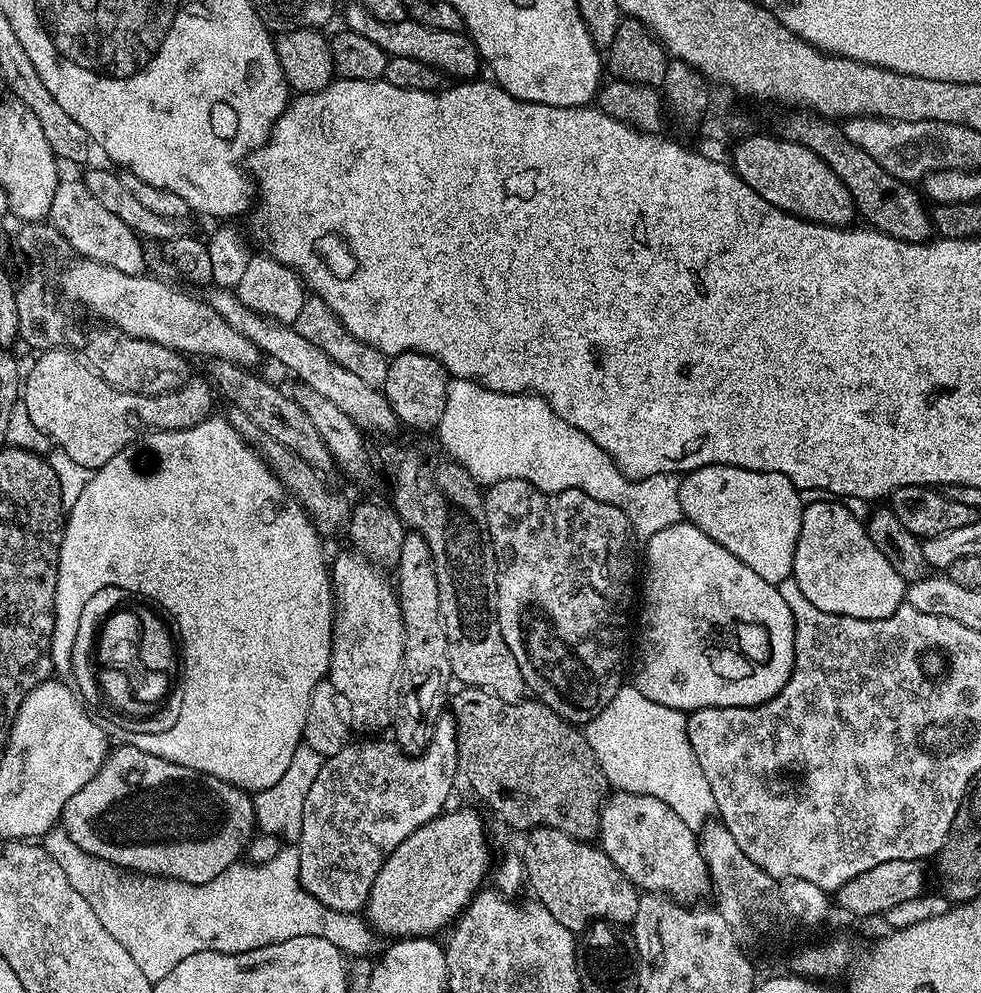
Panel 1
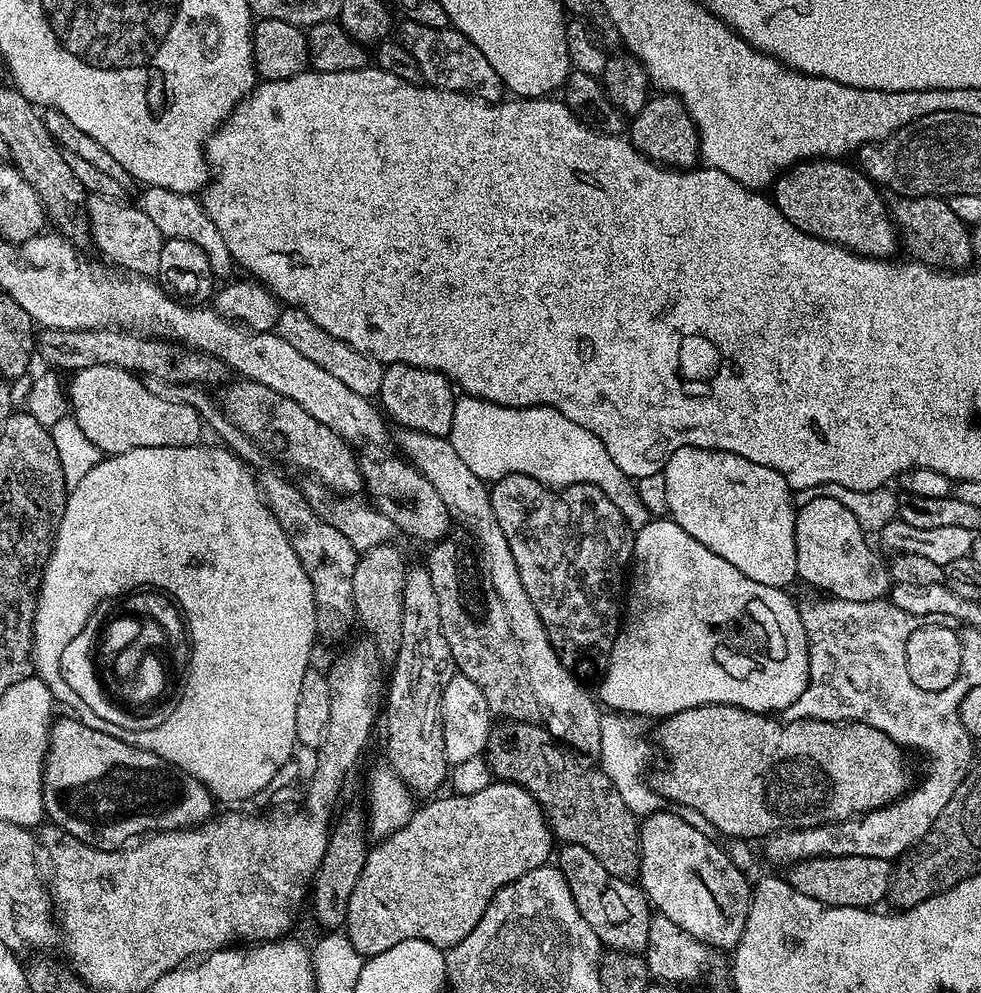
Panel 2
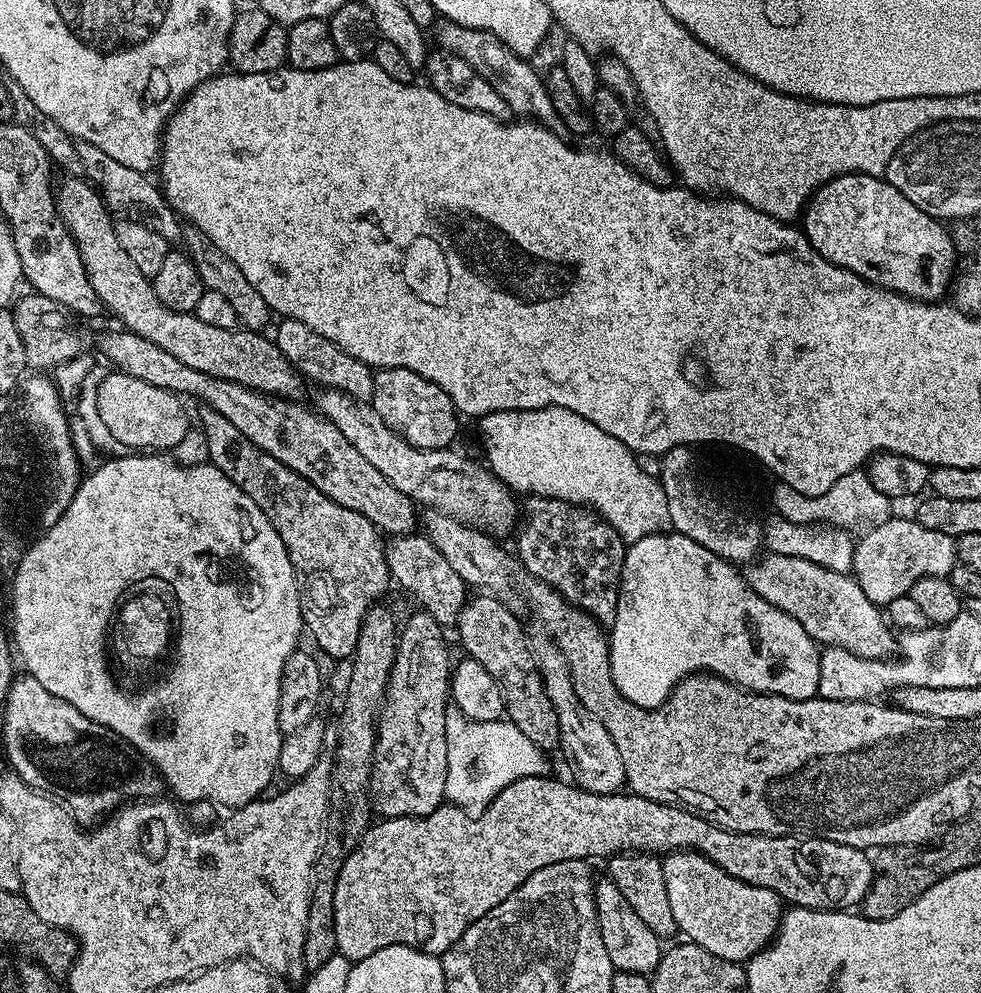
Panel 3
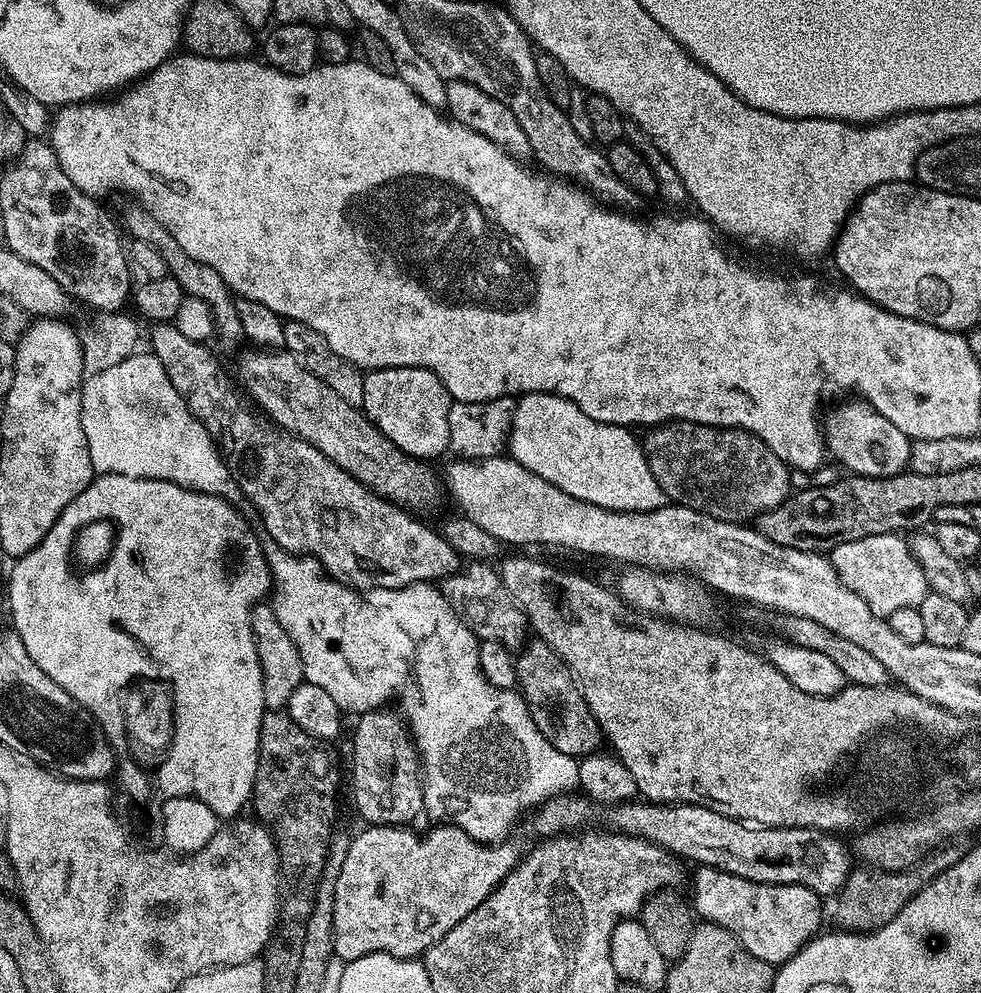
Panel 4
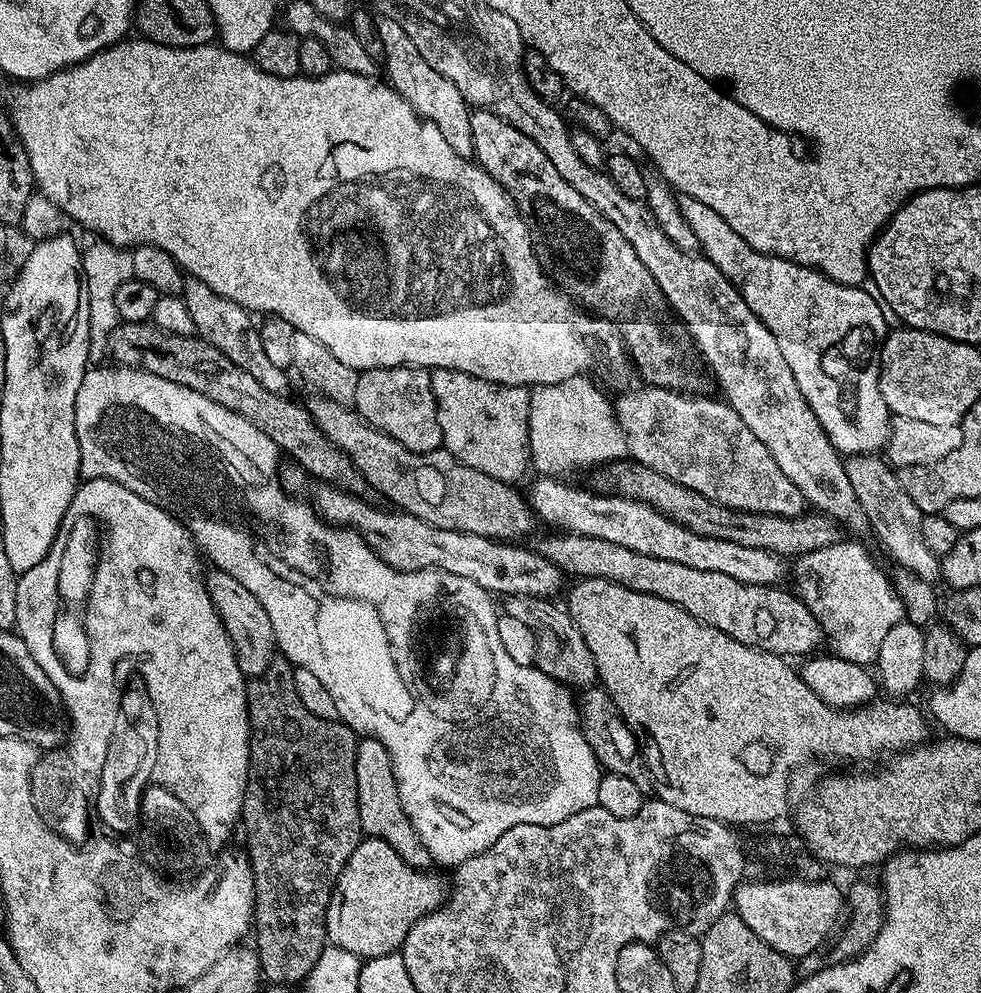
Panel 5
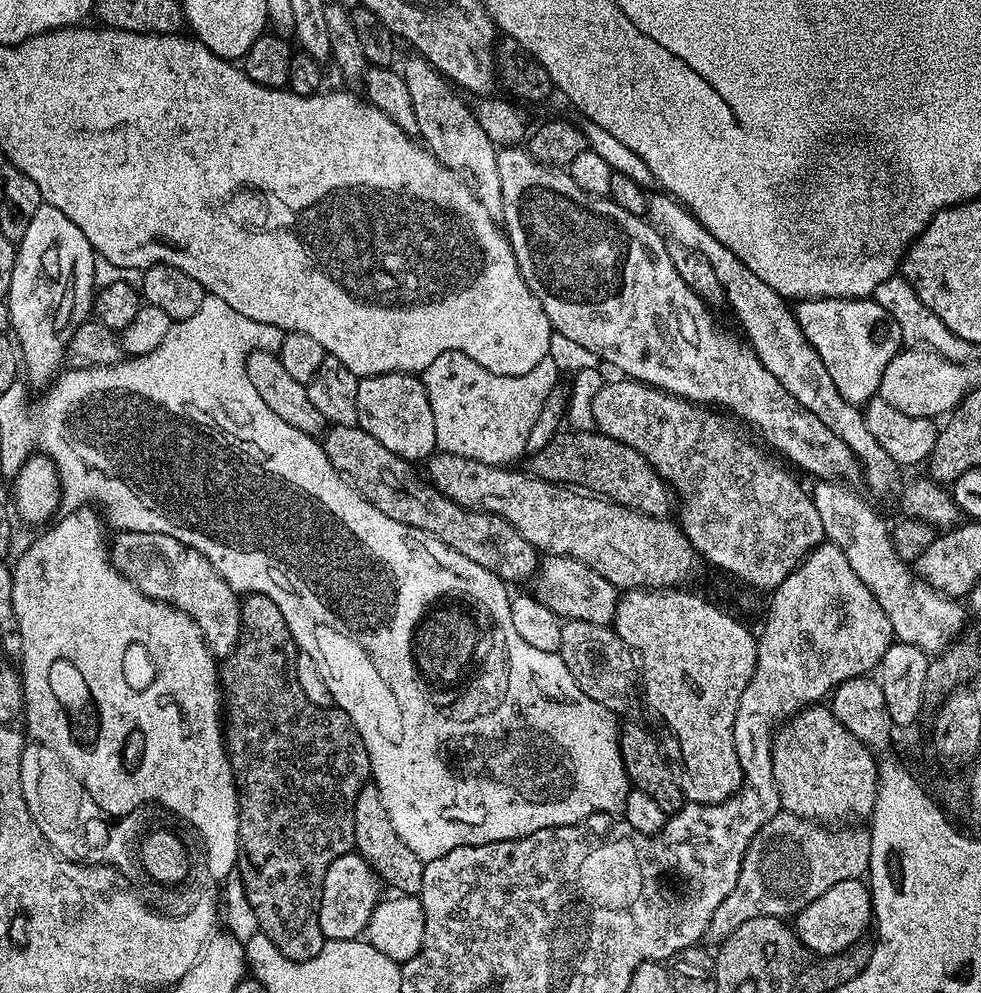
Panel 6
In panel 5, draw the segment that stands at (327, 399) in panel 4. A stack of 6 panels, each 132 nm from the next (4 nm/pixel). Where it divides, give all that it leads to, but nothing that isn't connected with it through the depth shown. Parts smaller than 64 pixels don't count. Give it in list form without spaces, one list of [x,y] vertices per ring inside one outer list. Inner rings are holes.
[[[321,395],[312,399],[316,400],[307,401],[306,407],[318,430],[352,459],[369,489],[381,492],[393,509],[442,530],[490,536],[500,542],[519,541],[519,536],[531,530],[533,513],[529,501],[520,497],[519,487],[464,465],[443,446],[432,452],[406,450],[382,430],[370,426],[351,407]]]

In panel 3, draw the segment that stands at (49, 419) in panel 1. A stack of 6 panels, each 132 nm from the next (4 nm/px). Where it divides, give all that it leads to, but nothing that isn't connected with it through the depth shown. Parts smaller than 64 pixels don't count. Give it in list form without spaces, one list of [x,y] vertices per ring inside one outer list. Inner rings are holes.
[[[109,371],[98,386],[98,410],[102,414],[102,422],[106,422],[110,434],[128,450],[174,450],[190,431],[188,412],[184,409],[185,401],[175,392],[167,392],[158,386],[150,386],[150,382],[141,382],[138,378],[130,378],[125,372]]]

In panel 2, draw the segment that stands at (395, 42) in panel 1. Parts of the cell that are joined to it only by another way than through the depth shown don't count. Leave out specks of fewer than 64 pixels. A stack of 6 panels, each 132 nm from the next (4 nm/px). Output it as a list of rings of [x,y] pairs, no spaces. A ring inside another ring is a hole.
[[[405,19],[403,23],[398,33],[400,45],[410,50],[410,58],[418,62],[418,70],[422,70],[425,85],[444,88],[448,92],[467,92],[469,96],[477,96],[489,102],[505,99],[506,89],[498,74],[494,74],[494,66],[486,62],[486,54],[482,54],[482,50],[478,50],[470,38],[451,26],[422,26],[410,19]]]

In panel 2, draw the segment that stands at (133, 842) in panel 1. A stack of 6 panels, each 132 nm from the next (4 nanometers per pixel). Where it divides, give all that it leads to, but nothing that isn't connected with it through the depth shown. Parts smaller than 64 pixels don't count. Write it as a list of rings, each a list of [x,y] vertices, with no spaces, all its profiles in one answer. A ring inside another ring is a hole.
[[[80,718],[72,719],[76,720],[57,719],[53,723],[52,731],[48,734],[48,753],[44,756],[44,810],[49,821],[62,826],[65,832],[71,832],[74,838],[78,838],[92,848],[107,848],[111,850],[114,848],[123,848],[129,842],[135,841],[145,834],[173,832],[179,828],[198,828],[200,825],[206,824],[209,820],[213,819],[213,794],[207,786],[202,782],[198,782],[198,778],[186,774],[175,764],[168,764],[164,760],[163,755],[142,750],[139,746],[129,742],[127,739],[121,738],[119,735],[113,734],[111,731],[105,730],[103,727],[100,727],[101,729],[91,728],[90,725],[83,724]]]

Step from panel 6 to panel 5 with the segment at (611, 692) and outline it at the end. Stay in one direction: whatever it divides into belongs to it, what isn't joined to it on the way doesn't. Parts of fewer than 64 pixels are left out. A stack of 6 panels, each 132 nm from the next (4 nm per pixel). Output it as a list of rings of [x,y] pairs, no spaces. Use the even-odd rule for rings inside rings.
[[[510,596],[503,601],[503,611],[507,615],[518,618],[530,626],[530,630],[536,636],[536,658],[535,667],[553,676],[565,686],[578,687],[583,690],[597,679],[596,663],[594,656],[590,654],[590,646],[582,638],[582,630],[570,618],[567,607],[560,608],[551,599],[542,596]]]

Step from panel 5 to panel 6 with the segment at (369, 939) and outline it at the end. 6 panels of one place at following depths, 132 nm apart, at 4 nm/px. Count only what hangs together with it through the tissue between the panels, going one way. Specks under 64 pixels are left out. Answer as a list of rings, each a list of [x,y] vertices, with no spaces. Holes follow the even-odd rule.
[[[353,850],[334,858],[326,870],[320,891],[320,925],[325,940],[355,940],[365,935],[365,928],[376,905],[382,899],[382,881],[376,871]]]

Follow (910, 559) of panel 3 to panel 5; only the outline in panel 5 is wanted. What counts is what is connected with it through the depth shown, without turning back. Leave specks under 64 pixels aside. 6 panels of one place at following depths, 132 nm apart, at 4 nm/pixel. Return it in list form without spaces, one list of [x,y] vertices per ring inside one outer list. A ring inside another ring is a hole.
[[[848,538],[841,539],[839,544],[822,546],[820,550],[808,552],[795,561],[796,576],[800,579],[798,595],[818,618],[820,629],[824,632],[824,640],[832,643],[831,650],[837,657],[849,660],[855,664],[865,666],[875,665],[878,658],[878,650],[882,650],[882,642],[886,638],[886,633],[894,626],[898,626],[900,621],[905,619],[904,602],[900,598],[899,592],[893,577],[887,576],[882,569],[876,565],[876,560],[860,544]]]

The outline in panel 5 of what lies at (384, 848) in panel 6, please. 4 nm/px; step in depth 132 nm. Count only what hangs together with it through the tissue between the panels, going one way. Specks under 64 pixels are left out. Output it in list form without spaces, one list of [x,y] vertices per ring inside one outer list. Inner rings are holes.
[[[364,738],[357,743],[354,774],[358,778],[358,818],[360,830],[365,837],[381,840],[412,868],[428,870],[434,861],[430,850],[422,846],[422,838],[418,838],[418,830],[410,822],[406,810],[402,810],[402,802],[398,798],[394,770],[390,762],[390,754],[377,740]]]

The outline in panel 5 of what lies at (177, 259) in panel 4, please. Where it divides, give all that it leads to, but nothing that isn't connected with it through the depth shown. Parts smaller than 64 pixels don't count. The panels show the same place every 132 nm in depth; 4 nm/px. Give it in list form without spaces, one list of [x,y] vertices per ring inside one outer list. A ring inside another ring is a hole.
[[[193,276],[185,279],[182,299],[190,318],[193,319],[195,335],[214,346],[214,350],[222,350],[222,354],[226,354],[226,358],[230,358],[234,366],[246,370],[246,374],[250,374],[259,384],[266,386],[266,390],[281,394],[289,391],[289,373],[274,366],[274,362],[270,362],[270,357],[266,355],[266,350],[262,350],[260,329],[255,323],[252,325],[253,317],[248,309],[238,306],[238,302],[230,302],[230,298],[222,298],[222,294],[214,294],[214,290],[206,286],[206,282]]]

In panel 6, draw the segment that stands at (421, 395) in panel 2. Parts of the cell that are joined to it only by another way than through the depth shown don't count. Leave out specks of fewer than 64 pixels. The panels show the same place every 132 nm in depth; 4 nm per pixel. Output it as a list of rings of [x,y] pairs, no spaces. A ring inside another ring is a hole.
[[[387,372],[377,376],[365,376],[358,386],[357,425],[378,438],[390,454],[398,454],[409,462],[427,461],[437,451],[435,440],[434,410],[430,410],[430,398],[419,375],[410,372]]]

